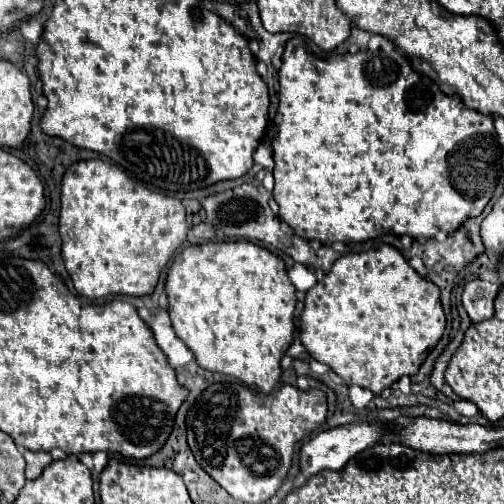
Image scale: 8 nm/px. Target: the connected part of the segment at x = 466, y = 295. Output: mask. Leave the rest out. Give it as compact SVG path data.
M480 278L466 282L462 292L462 306L468 312L474 324L488 320L494 316L494 298L498 294L498 286L484 282Z

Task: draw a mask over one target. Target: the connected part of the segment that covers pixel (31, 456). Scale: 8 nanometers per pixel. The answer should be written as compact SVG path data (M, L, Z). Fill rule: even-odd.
M24 450L24 458L26 458L26 478L28 478L28 480L38 478L38 474L46 468L46 464L52 462L50 452L32 452L32 450Z

